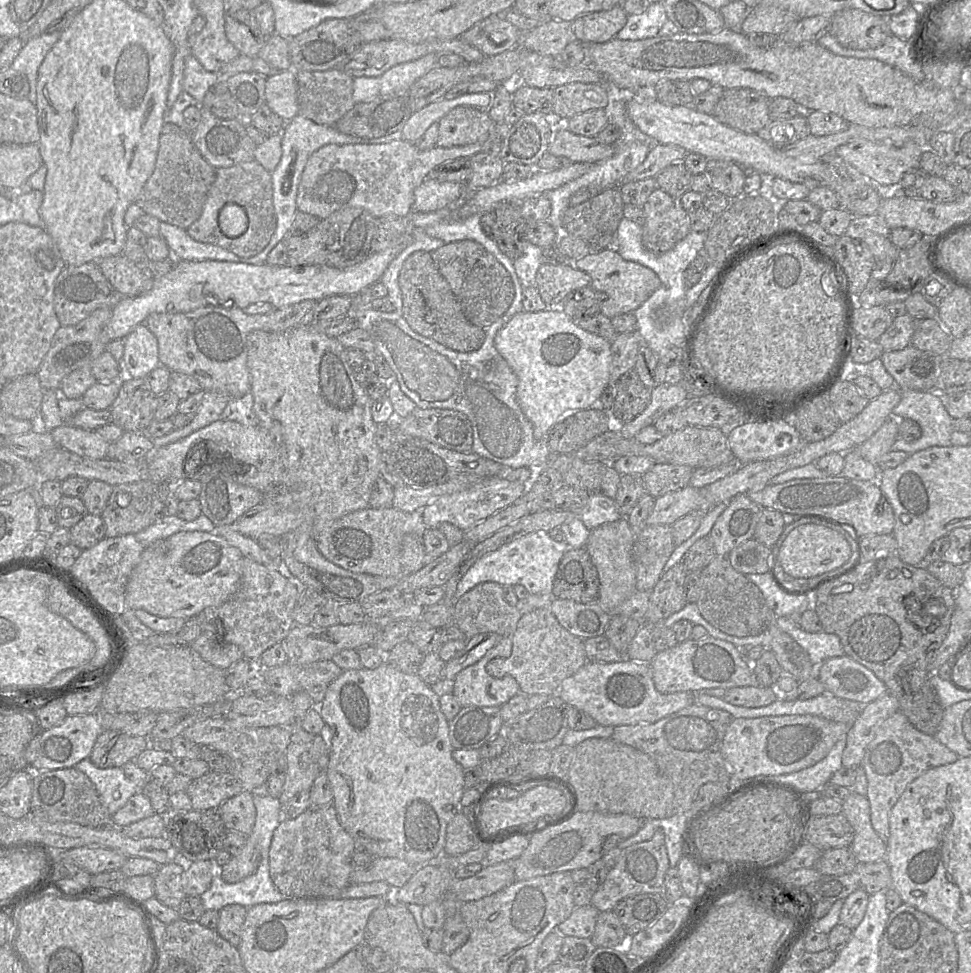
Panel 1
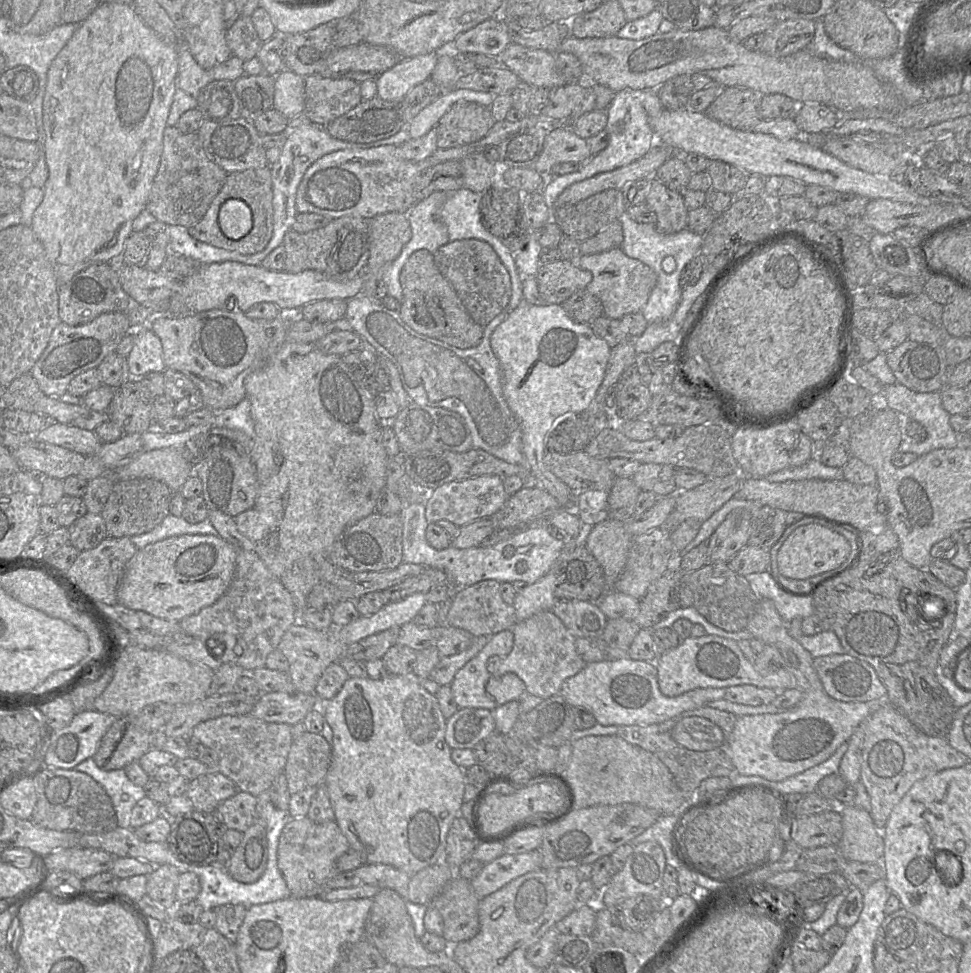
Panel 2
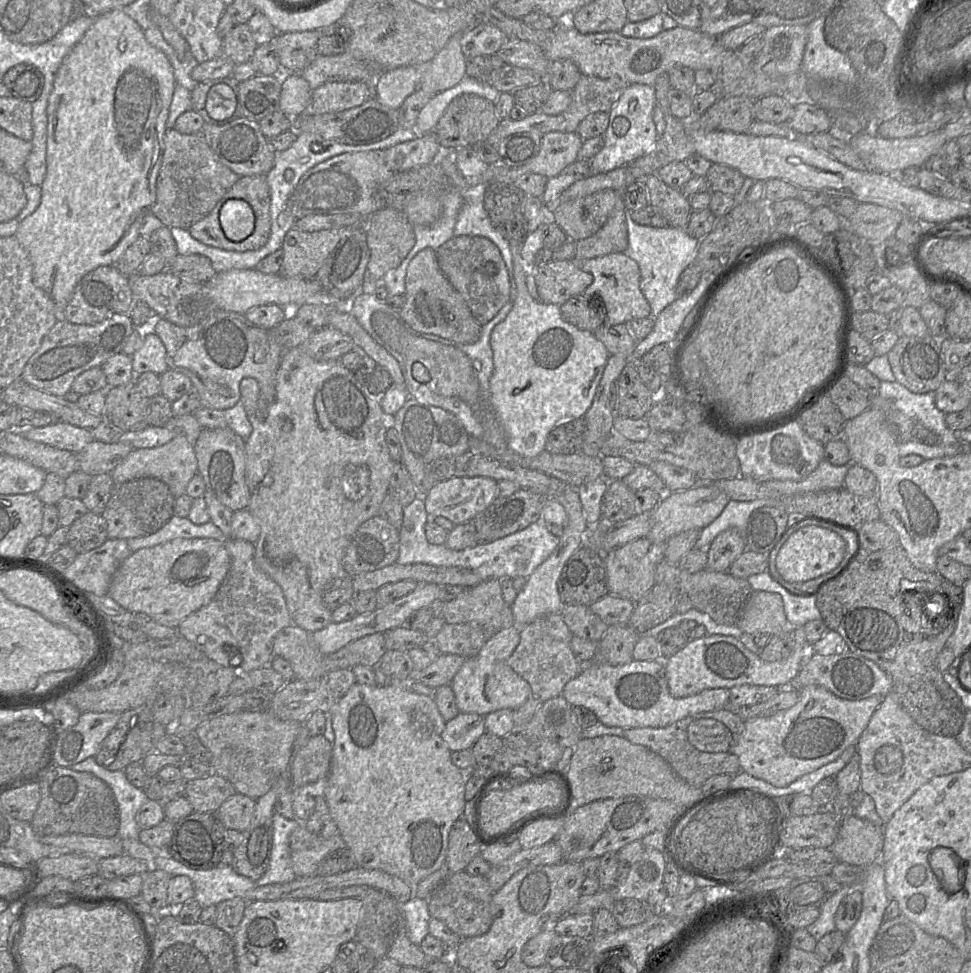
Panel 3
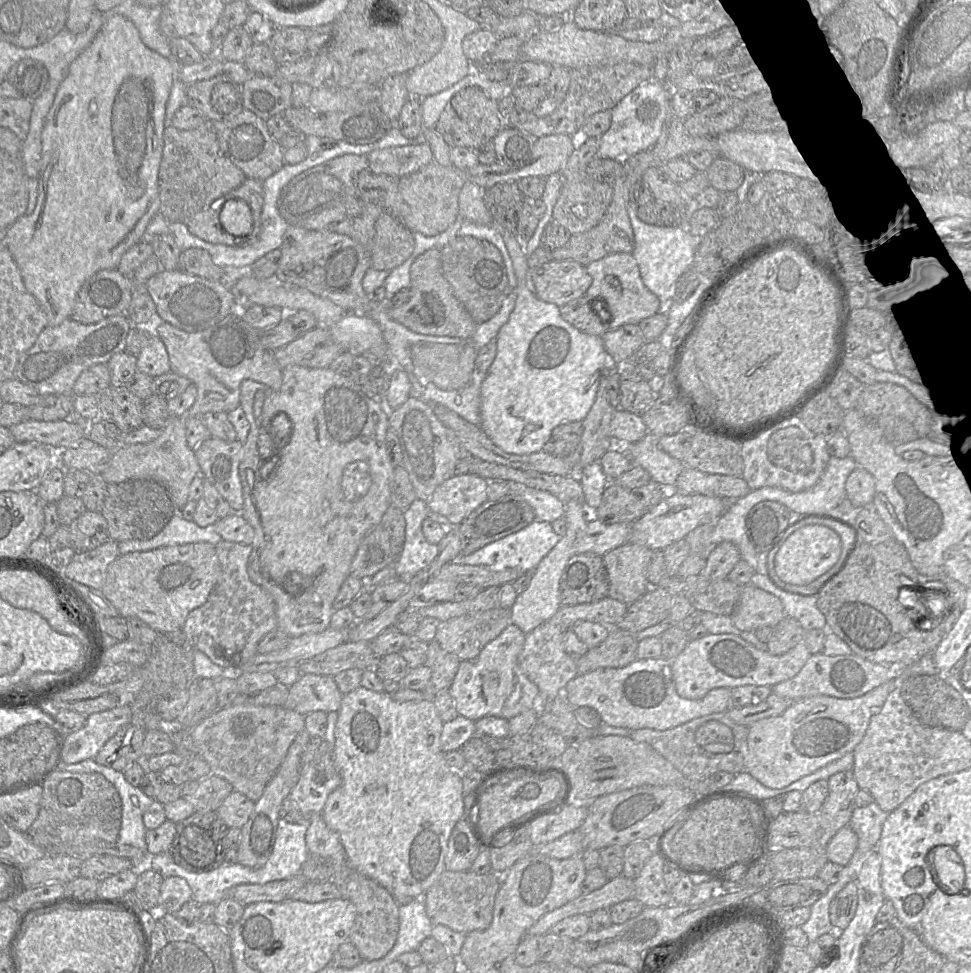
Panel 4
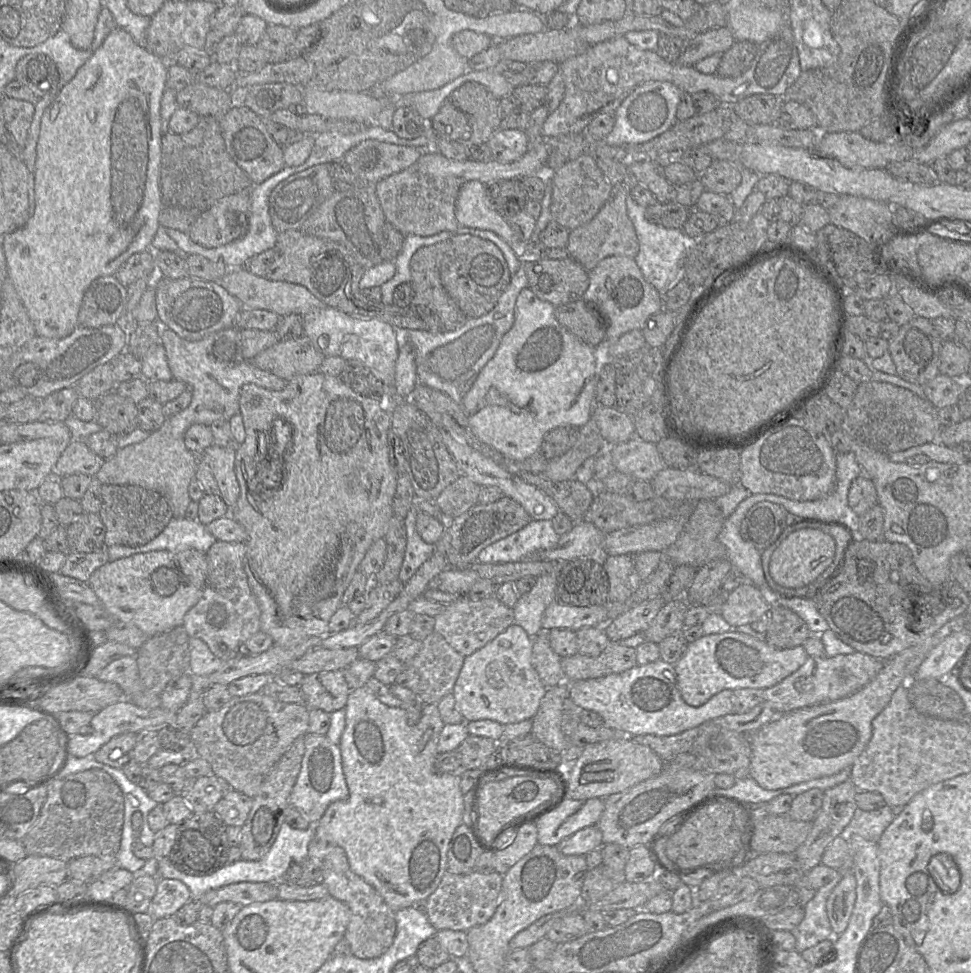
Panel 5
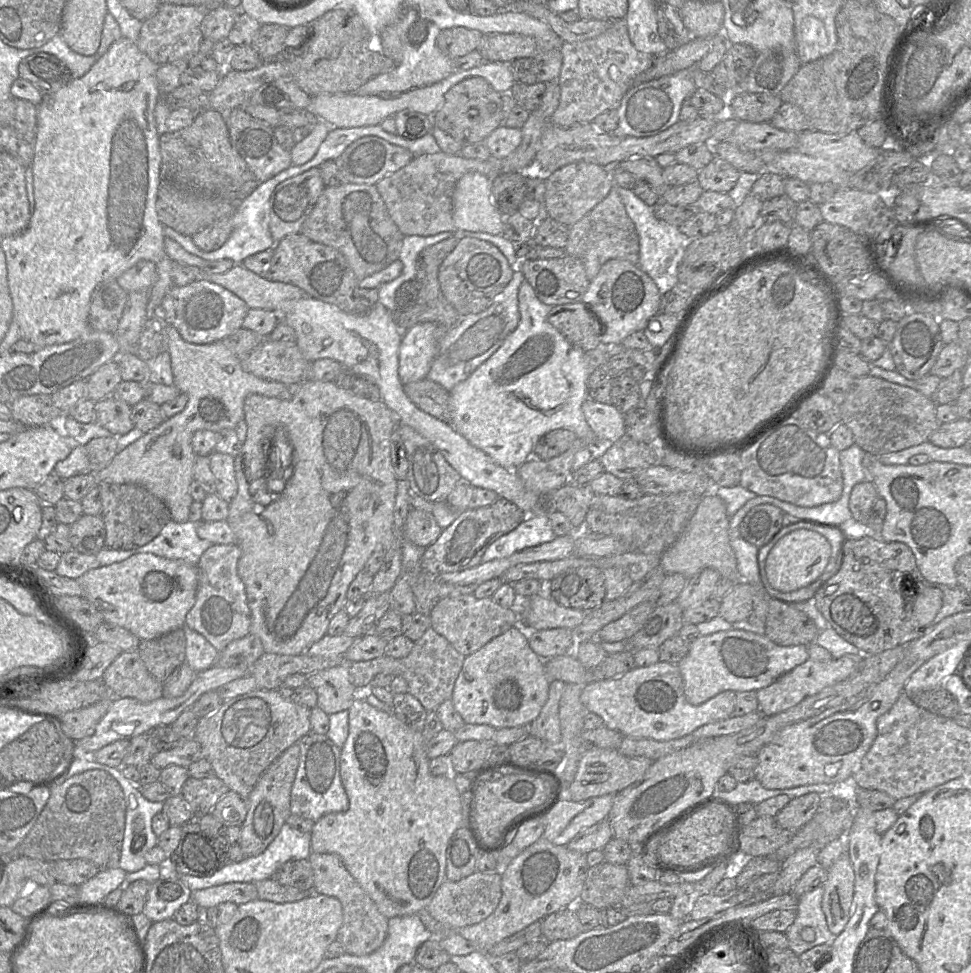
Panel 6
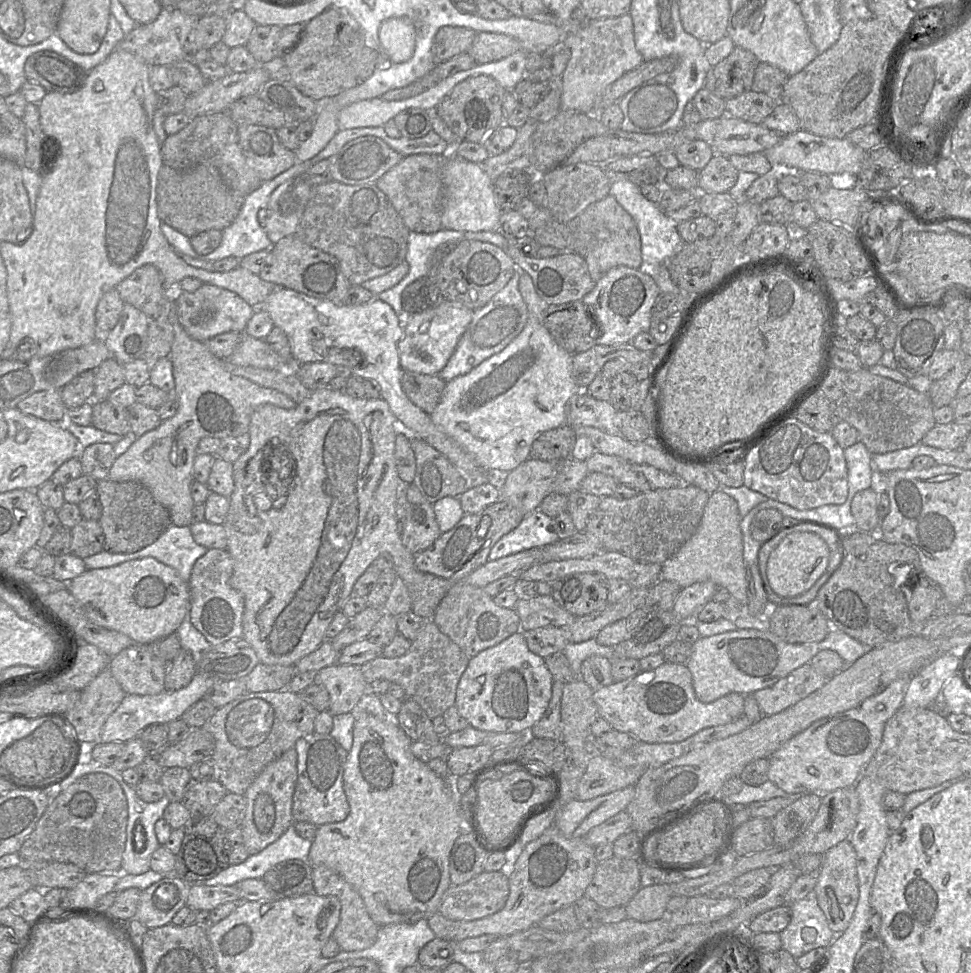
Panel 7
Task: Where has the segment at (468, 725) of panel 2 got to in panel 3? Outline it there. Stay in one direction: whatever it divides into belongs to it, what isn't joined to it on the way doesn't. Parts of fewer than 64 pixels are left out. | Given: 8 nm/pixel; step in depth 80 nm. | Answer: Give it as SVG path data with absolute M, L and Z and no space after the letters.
M460 712L445 723L442 739L451 752L465 750L471 749L485 732L485 716Z

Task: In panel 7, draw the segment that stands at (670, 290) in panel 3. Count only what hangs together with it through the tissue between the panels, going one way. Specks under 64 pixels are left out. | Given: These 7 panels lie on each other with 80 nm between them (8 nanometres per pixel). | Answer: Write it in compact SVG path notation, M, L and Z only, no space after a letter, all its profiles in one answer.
M625 175L613 176L609 194L631 215L637 225L644 269L654 269L656 266L665 264L683 243L677 231L677 223L669 218L657 203L646 199L640 187L632 183Z

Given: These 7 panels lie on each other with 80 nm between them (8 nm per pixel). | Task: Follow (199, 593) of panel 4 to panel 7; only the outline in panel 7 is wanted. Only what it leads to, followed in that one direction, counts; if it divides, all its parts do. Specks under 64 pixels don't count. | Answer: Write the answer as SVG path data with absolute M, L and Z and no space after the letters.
M152 557L86 570L69 581L67 589L82 607L85 618L89 622L125 634L136 644L150 644L176 633L185 616L190 612L189 583L184 582L174 568Z

